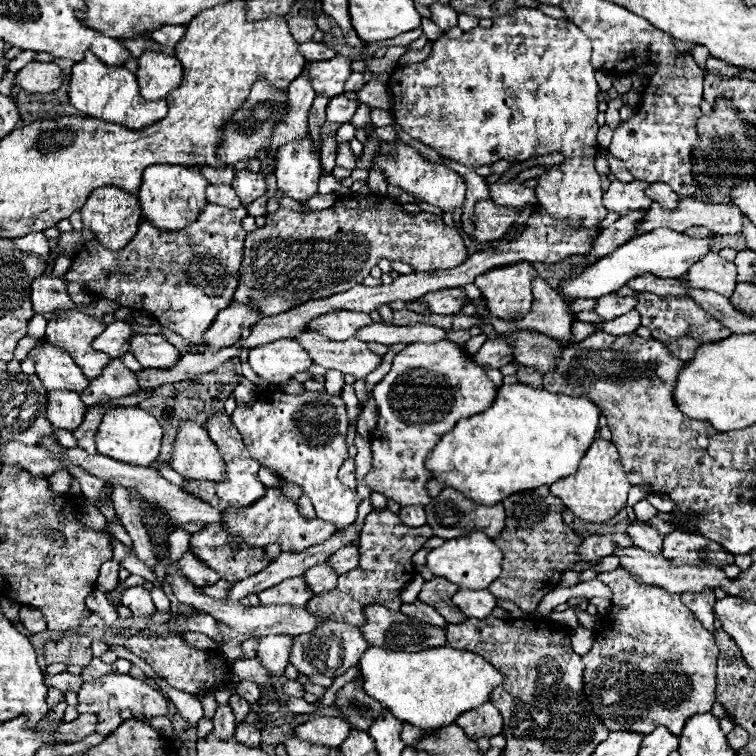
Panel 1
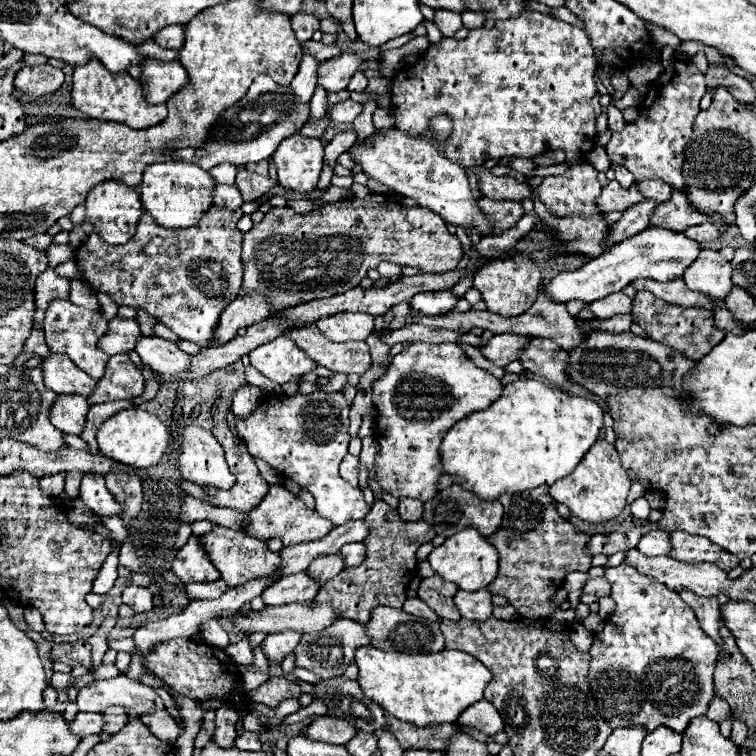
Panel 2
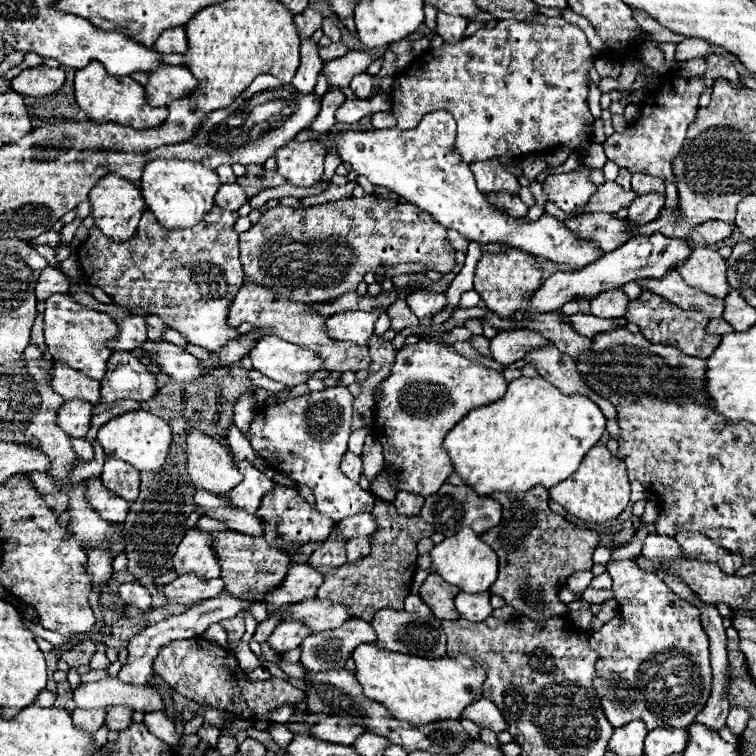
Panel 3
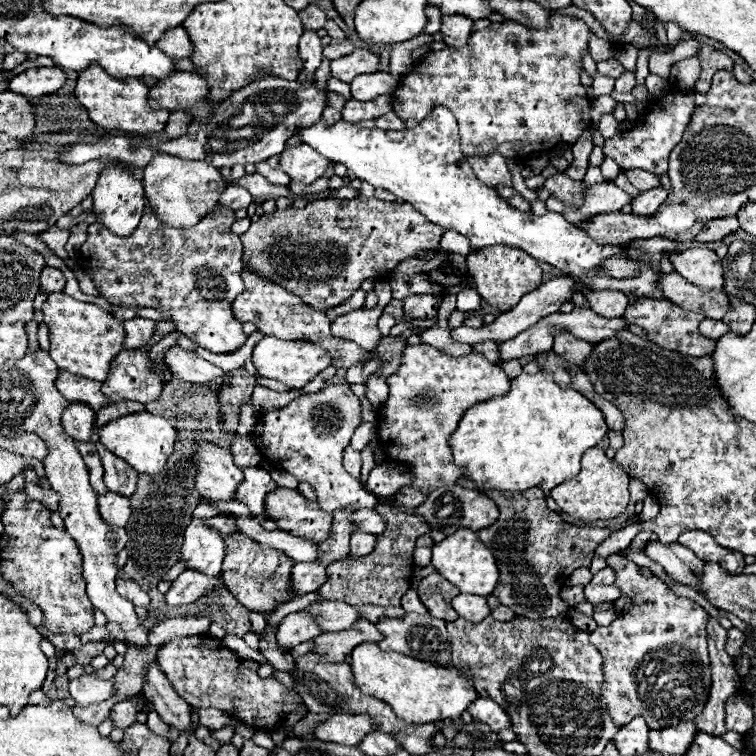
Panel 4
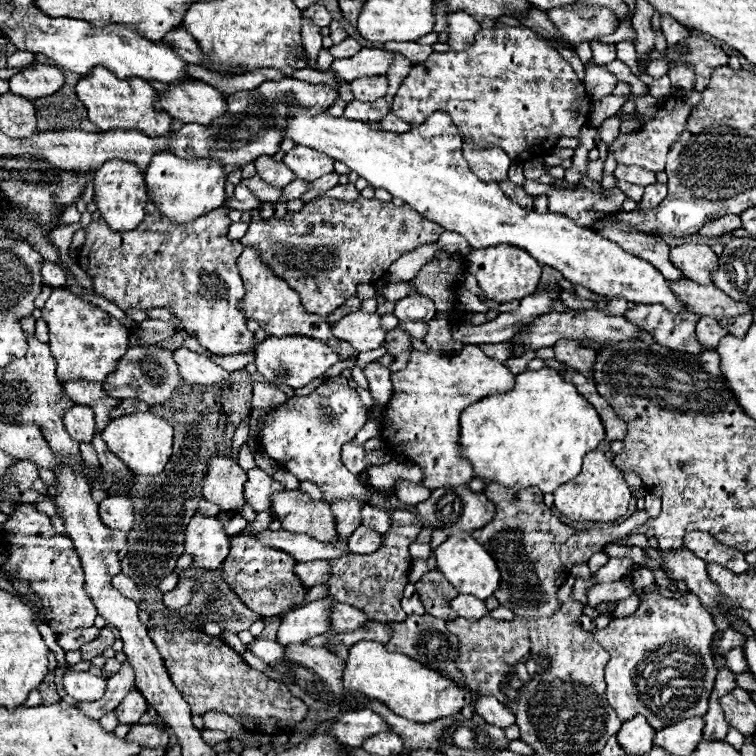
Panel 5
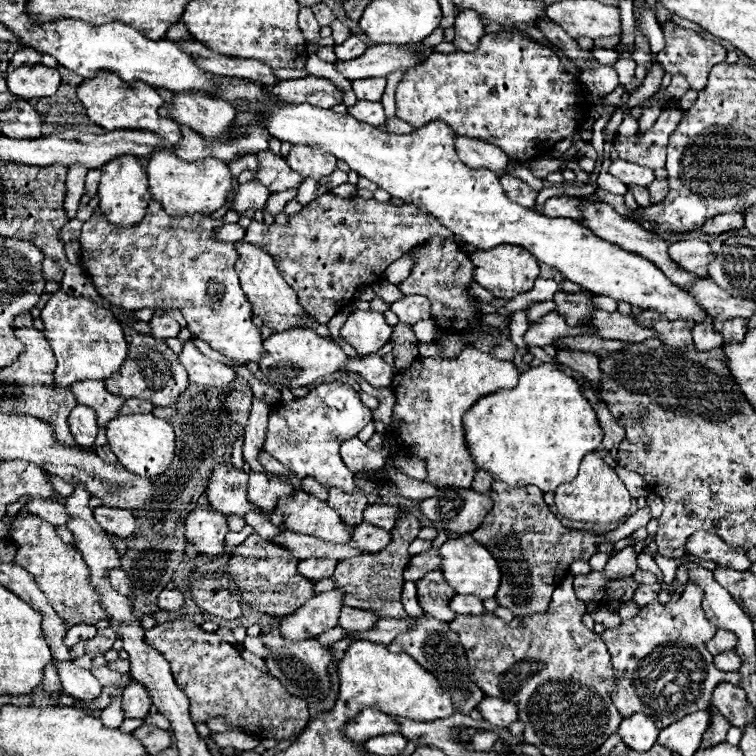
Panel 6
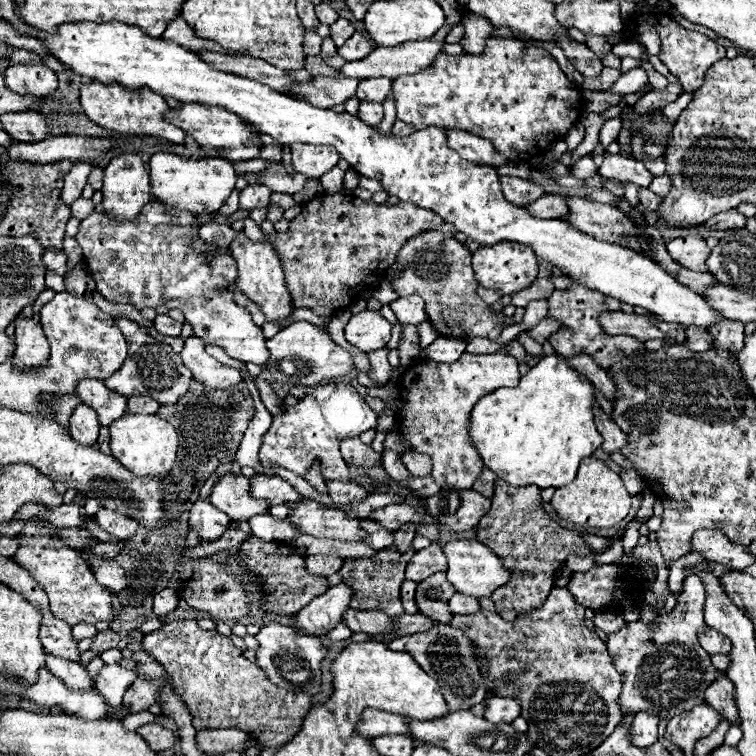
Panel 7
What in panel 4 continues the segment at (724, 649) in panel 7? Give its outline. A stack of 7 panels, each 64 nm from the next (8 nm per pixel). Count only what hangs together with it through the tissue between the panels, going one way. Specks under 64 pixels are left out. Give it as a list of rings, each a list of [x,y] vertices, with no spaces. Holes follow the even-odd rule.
[[[730,628],[728,630],[728,640],[726,640],[726,652],[734,658],[742,652],[742,644],[744,644],[744,634],[738,628]]]

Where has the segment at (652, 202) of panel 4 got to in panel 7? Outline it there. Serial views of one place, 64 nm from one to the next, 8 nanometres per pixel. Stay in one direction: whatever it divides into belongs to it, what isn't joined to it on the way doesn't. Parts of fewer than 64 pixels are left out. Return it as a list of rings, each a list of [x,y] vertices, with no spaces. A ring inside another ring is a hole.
[[[658,176],[652,180],[652,184],[648,186],[656,196],[666,196],[670,192],[670,178],[668,176]]]

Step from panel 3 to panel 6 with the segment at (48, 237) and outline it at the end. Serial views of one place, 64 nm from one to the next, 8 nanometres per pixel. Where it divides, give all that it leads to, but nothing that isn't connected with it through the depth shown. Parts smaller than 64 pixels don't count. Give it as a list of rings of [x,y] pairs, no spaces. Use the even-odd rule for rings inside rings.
[[[68,220],[68,224],[60,230],[60,242],[68,244],[70,240],[76,240],[80,236],[80,228],[82,228],[80,220]]]

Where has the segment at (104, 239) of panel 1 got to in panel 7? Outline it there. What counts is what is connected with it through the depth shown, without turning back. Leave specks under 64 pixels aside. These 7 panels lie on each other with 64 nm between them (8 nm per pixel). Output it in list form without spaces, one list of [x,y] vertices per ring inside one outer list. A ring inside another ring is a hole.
[[[122,154],[108,162],[104,168],[104,184],[102,184],[102,208],[110,218],[116,220],[134,220],[142,208],[152,202],[148,170],[138,154]]]

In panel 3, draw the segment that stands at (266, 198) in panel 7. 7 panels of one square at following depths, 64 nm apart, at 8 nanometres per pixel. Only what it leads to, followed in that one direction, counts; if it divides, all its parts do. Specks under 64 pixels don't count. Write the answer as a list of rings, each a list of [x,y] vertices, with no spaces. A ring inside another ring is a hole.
[[[222,184],[216,194],[216,204],[226,210],[238,210],[246,202],[248,200],[244,196],[244,190],[238,184]]]

